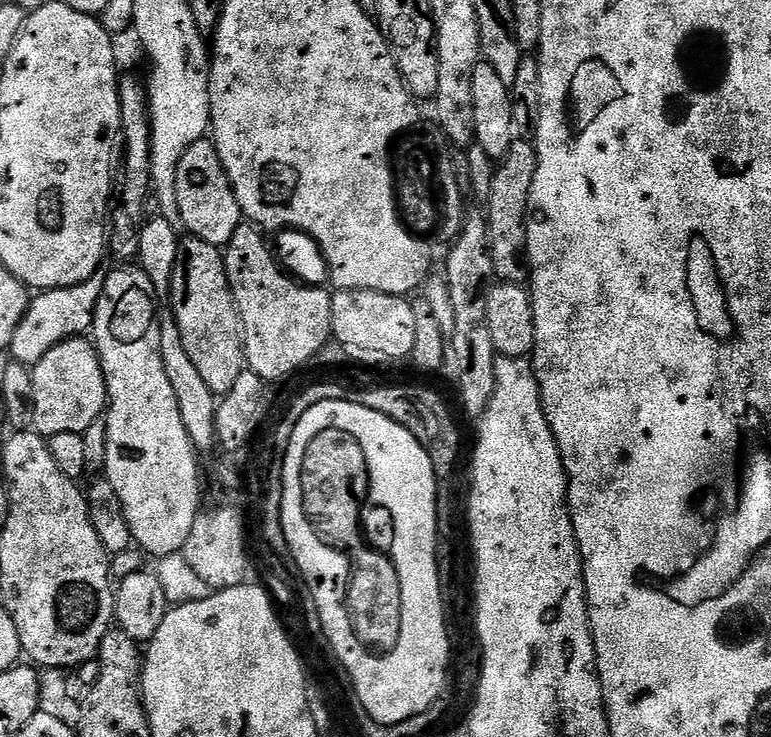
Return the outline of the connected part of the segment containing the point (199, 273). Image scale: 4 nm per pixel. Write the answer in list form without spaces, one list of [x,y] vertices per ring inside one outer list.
[[[185,235],[178,246],[178,262],[174,262],[170,311],[182,330],[186,354],[190,354],[198,374],[206,386],[222,397],[238,382],[238,374],[246,371],[244,334],[240,326],[240,313],[232,297],[228,275],[224,269],[221,249],[202,242],[196,236]]]

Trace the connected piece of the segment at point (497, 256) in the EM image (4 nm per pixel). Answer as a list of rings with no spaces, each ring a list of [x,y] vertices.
[[[528,138],[513,139],[510,150],[499,161],[496,173],[490,186],[490,194],[486,197],[486,215],[488,218],[488,245],[492,251],[492,261],[496,271],[496,280],[505,284],[527,285],[530,280],[528,263],[528,199],[530,186],[534,186],[534,174],[538,170],[538,154],[535,143]]]

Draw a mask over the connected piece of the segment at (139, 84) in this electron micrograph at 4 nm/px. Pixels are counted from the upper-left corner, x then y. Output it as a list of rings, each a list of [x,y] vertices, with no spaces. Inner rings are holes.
[[[128,72],[119,77],[118,102],[120,103],[120,127],[122,129],[122,152],[124,148],[124,185],[119,185],[118,199],[110,208],[110,252],[128,262],[136,256],[140,226],[146,219],[144,199],[152,192],[150,170],[150,146],[152,145],[152,117],[148,110],[148,86],[145,77]]]

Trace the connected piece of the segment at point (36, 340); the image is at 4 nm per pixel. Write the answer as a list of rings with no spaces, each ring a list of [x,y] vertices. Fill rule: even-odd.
[[[98,271],[81,284],[69,288],[49,288],[33,295],[22,322],[18,322],[18,330],[14,330],[10,345],[11,359],[27,366],[35,366],[54,346],[83,337],[91,329],[92,319],[96,317],[104,277],[105,273]]]

